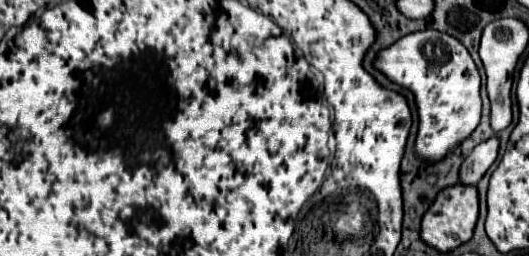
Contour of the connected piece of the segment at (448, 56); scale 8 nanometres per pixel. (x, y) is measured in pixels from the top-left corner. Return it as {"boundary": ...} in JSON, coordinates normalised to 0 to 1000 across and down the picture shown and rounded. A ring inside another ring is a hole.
{"boundary":[[[798,117],[767,133],[760,156],[715,203],[707,234],[737,320],[771,344],[783,367],[790,422],[790,523],[783,586],[802,633],[832,633],[851,586],[870,570],[904,492],[911,391],[907,391],[907,289],[888,203],[854,148],[828,117]]]}

